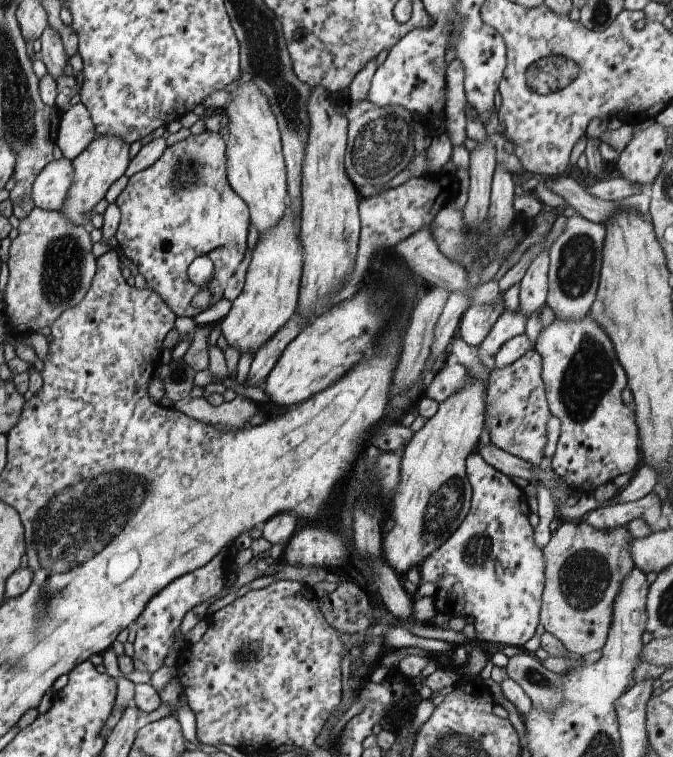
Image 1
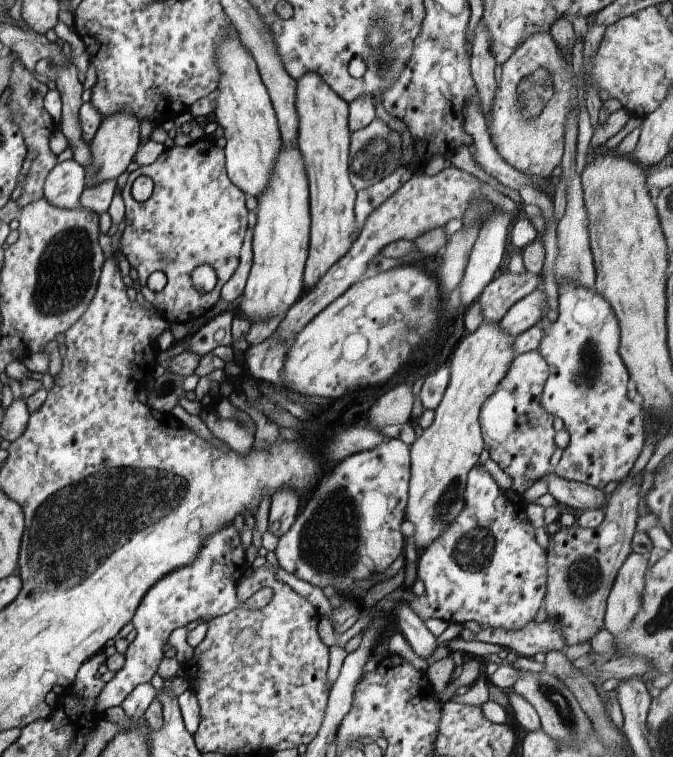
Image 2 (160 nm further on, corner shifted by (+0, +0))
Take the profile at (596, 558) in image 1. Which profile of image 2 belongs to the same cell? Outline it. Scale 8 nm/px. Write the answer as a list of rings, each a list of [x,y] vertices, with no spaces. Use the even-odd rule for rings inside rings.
[[[640,474],[635,475],[633,477],[626,477],[623,481],[620,481],[613,490],[611,497],[608,498],[608,504],[606,504],[605,517],[600,526],[597,526],[595,529],[583,529],[577,523],[573,524],[569,527],[561,527],[560,530],[555,534],[551,535],[549,539],[549,545],[545,550],[547,552],[547,594],[546,597],[546,610],[548,619],[554,619],[563,630],[565,641],[567,647],[572,646],[573,644],[578,644],[579,642],[590,642],[591,638],[597,632],[597,630],[603,626],[603,618],[606,610],[606,603],[614,584],[614,579],[620,570],[624,561],[628,558],[628,555],[633,552],[632,550],[632,541],[636,532],[636,522],[639,519],[639,502],[641,499],[641,484],[639,483],[639,479],[641,478]]]

